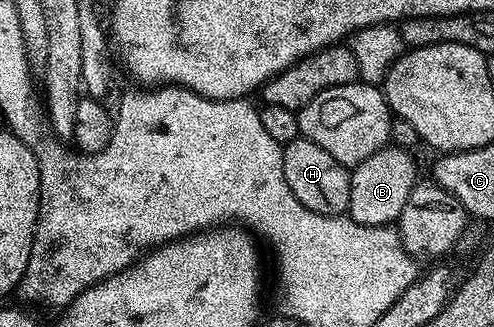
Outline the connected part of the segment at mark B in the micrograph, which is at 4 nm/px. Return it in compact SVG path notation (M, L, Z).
M388 145L373 153L373 157L358 163L351 171L347 215L366 227L385 227L394 224L401 209L405 209L405 201L409 201L409 193L417 182L415 157L412 152L405 151L402 147Z

